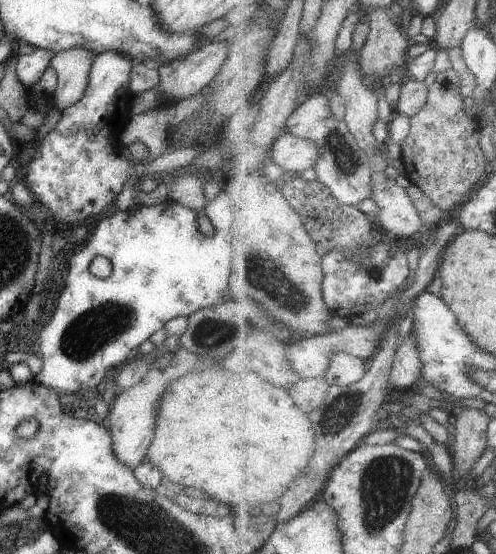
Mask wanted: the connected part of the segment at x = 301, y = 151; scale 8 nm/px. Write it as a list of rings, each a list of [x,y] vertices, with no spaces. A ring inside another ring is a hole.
[[[282,132],[272,143],[270,162],[276,172],[300,174],[306,168],[313,168],[318,153],[313,142]]]

